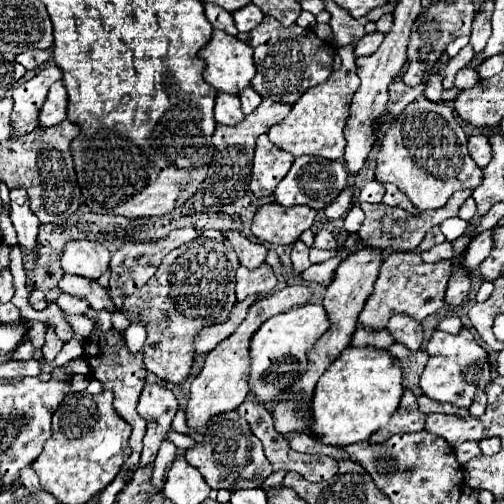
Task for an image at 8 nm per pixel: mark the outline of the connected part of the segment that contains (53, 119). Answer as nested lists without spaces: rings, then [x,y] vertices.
[[[58,80],[50,92],[48,98],[40,110],[40,126],[48,128],[48,126],[56,126],[60,122],[66,120],[66,110],[68,110],[68,94],[66,88],[62,84],[62,80]]]

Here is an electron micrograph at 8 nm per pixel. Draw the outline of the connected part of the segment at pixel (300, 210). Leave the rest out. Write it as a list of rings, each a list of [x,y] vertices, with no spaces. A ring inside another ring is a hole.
[[[276,202],[264,204],[252,222],[252,234],[258,240],[272,244],[294,244],[300,234],[312,228],[316,210],[310,206],[280,206]]]

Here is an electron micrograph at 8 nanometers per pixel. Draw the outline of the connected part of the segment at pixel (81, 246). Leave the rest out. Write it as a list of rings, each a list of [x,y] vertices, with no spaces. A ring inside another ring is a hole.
[[[70,240],[62,250],[60,264],[68,274],[98,280],[108,270],[110,252],[106,246],[92,240]]]

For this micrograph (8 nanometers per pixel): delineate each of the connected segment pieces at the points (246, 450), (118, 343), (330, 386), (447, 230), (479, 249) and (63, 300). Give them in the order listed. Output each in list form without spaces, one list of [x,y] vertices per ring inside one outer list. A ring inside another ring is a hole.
[[[236,410],[216,414],[206,426],[204,442],[186,450],[186,460],[188,464],[200,470],[200,474],[204,476],[206,484],[212,490],[224,488],[224,490],[234,492],[242,488],[260,488],[264,478],[268,478],[274,472],[268,458],[264,456],[262,442],[252,434],[248,422],[240,418]]]
[[[94,322],[92,334],[84,340],[84,358],[86,358],[86,362],[92,368],[92,378],[102,382],[104,388],[110,388],[116,394],[114,408],[132,426],[132,436],[130,436],[132,454],[130,454],[130,458],[124,464],[124,468],[128,468],[132,472],[138,466],[140,452],[142,452],[142,438],[146,434],[146,422],[136,412],[136,404],[138,404],[138,398],[140,398],[140,392],[142,392],[142,386],[144,386],[144,378],[146,378],[146,366],[142,362],[142,350],[132,354],[128,350],[126,342],[124,342],[124,332],[120,332],[116,328],[112,328],[110,332],[102,332],[100,326]]]
[[[360,346],[346,348],[330,366],[314,394],[314,436],[330,446],[348,446],[368,440],[370,434],[388,424],[402,398],[402,368],[394,364],[388,350]]]
[[[450,218],[444,224],[440,224],[440,228],[442,228],[442,234],[446,236],[446,240],[454,242],[466,230],[466,222],[460,218]]]
[[[484,230],[470,242],[468,250],[464,252],[462,266],[472,272],[490,254],[490,248],[492,248],[492,230]]]
[[[60,294],[56,304],[66,314],[86,314],[90,310],[90,304],[84,298],[78,298],[78,296],[72,296],[72,294]]]

